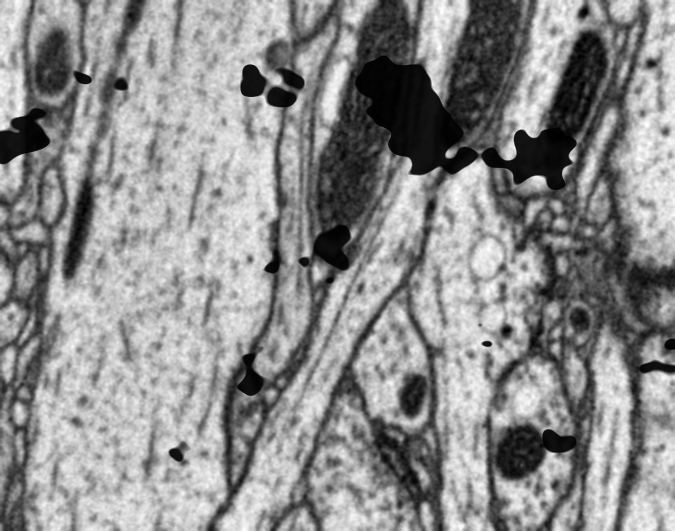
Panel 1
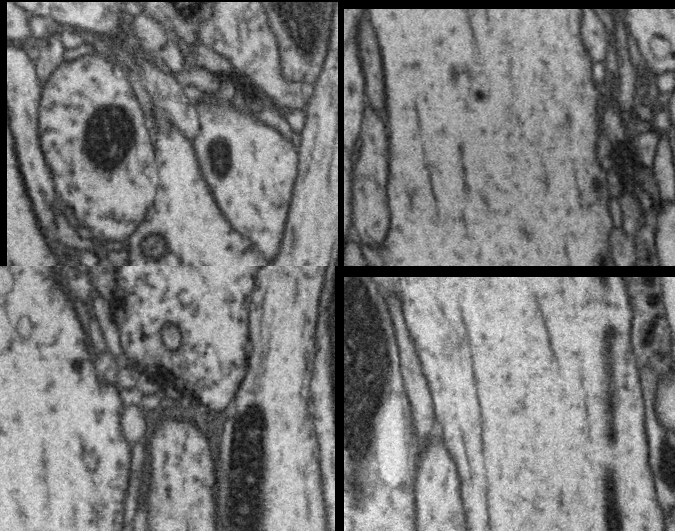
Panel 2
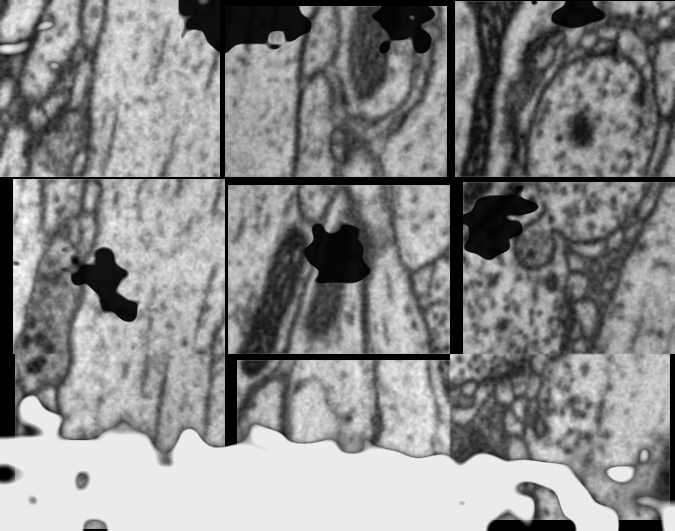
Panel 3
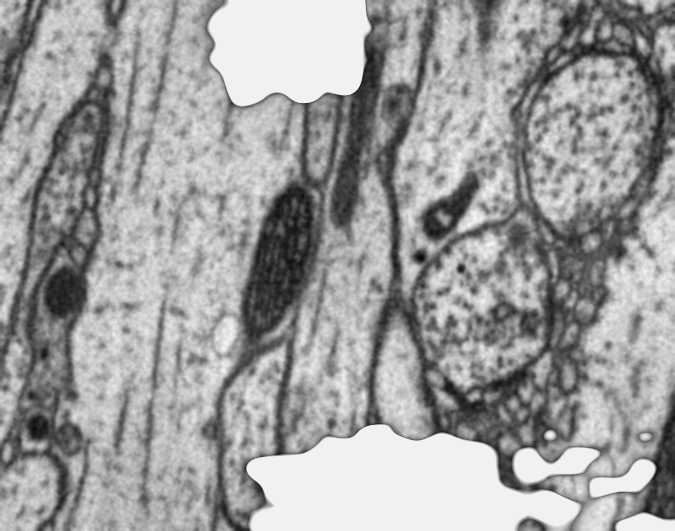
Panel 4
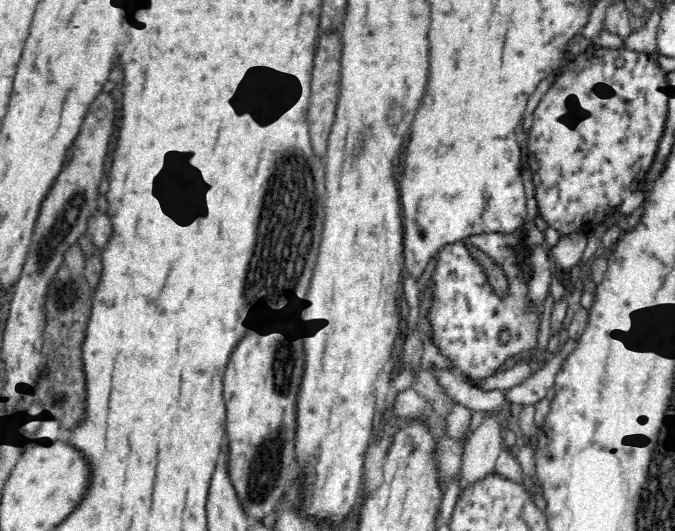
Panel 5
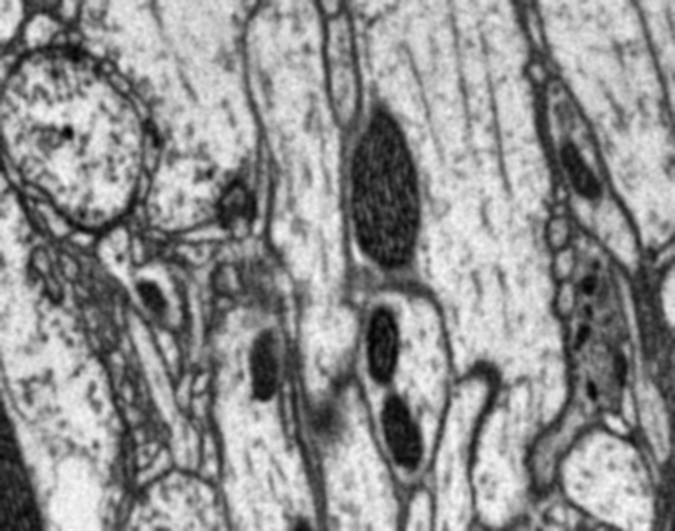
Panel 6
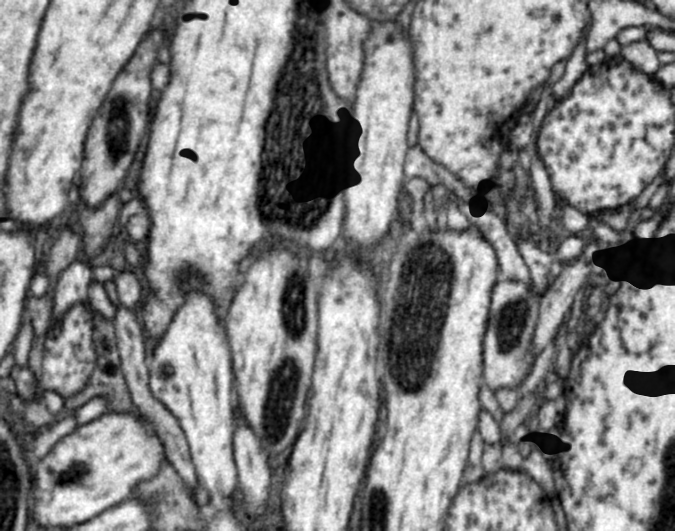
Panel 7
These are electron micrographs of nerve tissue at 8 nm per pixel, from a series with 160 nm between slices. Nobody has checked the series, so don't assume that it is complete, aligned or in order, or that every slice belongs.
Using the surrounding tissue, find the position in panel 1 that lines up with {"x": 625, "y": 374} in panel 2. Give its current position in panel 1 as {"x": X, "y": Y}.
{"x": 95, "y": 90}

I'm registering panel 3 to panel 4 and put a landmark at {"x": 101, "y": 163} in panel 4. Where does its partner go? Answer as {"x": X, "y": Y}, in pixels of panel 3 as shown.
{"x": 96, "y": 162}

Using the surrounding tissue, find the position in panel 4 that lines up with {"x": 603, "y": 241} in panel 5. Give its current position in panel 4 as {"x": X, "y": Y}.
{"x": 603, "y": 241}

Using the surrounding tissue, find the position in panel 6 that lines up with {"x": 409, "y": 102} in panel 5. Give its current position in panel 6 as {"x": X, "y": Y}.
{"x": 265, "y": 102}

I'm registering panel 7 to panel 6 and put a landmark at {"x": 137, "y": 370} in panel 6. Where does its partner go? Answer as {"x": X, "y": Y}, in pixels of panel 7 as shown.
{"x": 537, "y": 370}

